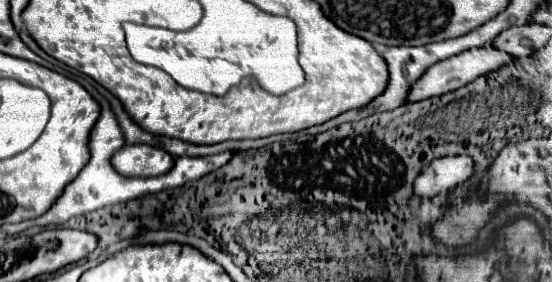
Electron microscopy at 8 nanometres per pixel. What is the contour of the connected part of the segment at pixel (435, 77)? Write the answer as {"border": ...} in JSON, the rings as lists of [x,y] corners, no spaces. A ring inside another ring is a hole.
{"border":[[[481,46],[481,48],[475,48],[475,50],[467,50],[463,54],[457,54],[453,58],[447,58],[443,62],[437,62],[433,64],[413,86],[411,94],[409,94],[409,100],[411,102],[417,102],[417,100],[425,100],[425,98],[431,98],[431,96],[441,96],[445,92],[451,92],[451,90],[457,90],[469,82],[473,82],[475,78],[483,76],[483,74],[489,74],[493,70],[499,70],[499,66],[507,66],[511,64],[515,58],[505,52],[505,50],[499,50],[499,48],[493,48],[493,46]]]}

